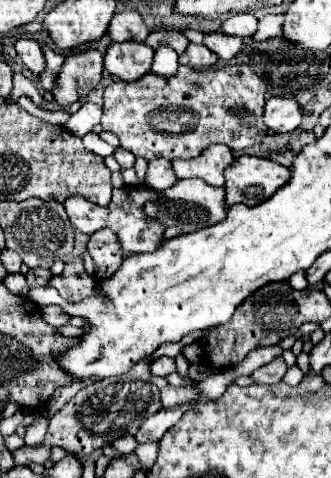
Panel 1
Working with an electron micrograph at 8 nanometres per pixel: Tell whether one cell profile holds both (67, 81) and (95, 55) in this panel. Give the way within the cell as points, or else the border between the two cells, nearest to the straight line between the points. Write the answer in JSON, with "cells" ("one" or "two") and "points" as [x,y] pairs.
{"cells":"one","points":[[73,62]]}

